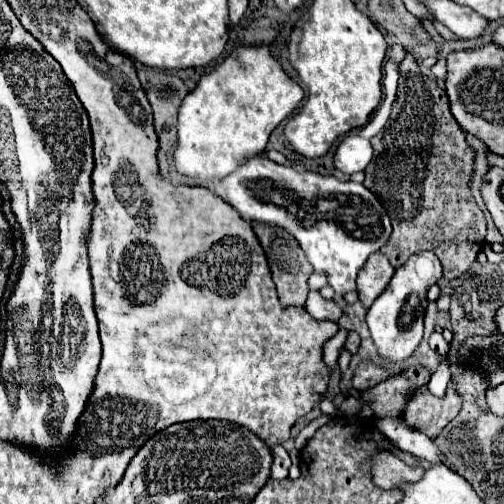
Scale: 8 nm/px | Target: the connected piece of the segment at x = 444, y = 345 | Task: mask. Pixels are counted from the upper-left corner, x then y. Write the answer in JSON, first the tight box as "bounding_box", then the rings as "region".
{"bounding_box":[429,332,449,354],"region":[[[433,332],[429,338],[430,347],[439,352],[440,354],[445,354],[449,350],[448,342],[443,338],[441,333]]]}

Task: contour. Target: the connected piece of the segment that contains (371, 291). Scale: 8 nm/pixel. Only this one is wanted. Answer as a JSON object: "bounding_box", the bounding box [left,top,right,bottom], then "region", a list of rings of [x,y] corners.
{"bounding_box":[357,252,395,308],"region":[[[375,252],[369,256],[365,266],[357,274],[357,292],[359,292],[359,300],[365,304],[365,308],[369,308],[373,304],[373,300],[385,290],[393,272],[395,272],[395,268],[389,264],[385,254]]]}

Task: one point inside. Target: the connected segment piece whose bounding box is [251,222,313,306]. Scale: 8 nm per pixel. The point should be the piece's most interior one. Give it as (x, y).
(291, 270)

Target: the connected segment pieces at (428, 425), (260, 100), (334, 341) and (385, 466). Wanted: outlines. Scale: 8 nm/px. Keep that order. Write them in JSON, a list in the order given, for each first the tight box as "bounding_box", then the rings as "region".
[{"bounding_box":[403,382,461,438],"region":[[[451,382],[443,398],[437,398],[429,392],[427,386],[421,386],[413,392],[411,400],[403,408],[403,422],[419,432],[425,432],[429,438],[437,438],[441,430],[459,414],[461,396]]]},{"bounding_box":[177,46,303,184],"region":[[[241,46],[219,66],[201,76],[195,90],[179,106],[177,172],[195,184],[221,180],[241,166],[247,156],[263,154],[269,134],[303,100],[303,90],[289,78],[265,46]]]},{"bounding_box":[325,330,349,368],"region":[[[339,330],[327,344],[325,344],[325,362],[327,362],[327,366],[329,368],[335,368],[335,364],[337,364],[337,358],[339,358],[339,350],[341,350],[341,346],[345,344],[345,340],[347,340],[347,334],[349,334],[349,330]]]},{"bounding_box":[373,452,425,488],"region":[[[379,452],[373,456],[373,482],[381,488],[395,488],[403,482],[417,482],[421,474],[425,474],[425,468],[409,468],[405,462],[401,462],[397,456],[389,452]]]}]

